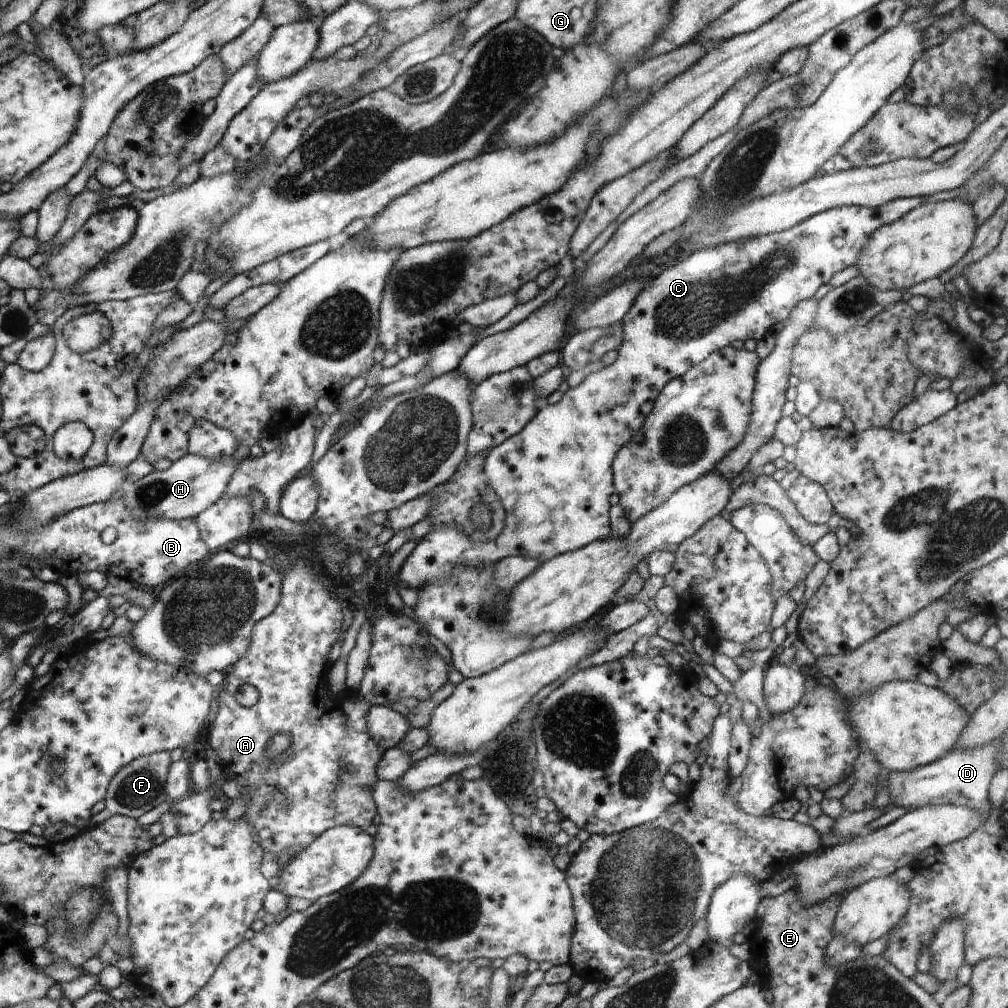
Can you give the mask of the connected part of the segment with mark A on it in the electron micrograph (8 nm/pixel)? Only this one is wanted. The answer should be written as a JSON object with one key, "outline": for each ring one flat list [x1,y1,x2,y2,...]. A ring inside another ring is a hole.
{"outline":[[276,528,270,531,269,536,273,542,284,544,292,566,282,578,278,606,272,614,254,624,246,654,234,663,224,676,223,685,217,690,220,707,216,720,212,722,209,746,220,758,222,778,232,782,235,780,242,788,241,796,250,798,250,807,243,818,254,826,263,853,279,859,284,852,290,852,291,856,300,854,324,830,334,826,348,825,366,830,372,824,377,808,370,788,379,779,376,764,384,758,385,750,374,742,372,736,368,736,366,716,370,706,358,700,356,693,348,691,346,687,338,694,330,692,327,679,332,667,330,650,342,637,348,622,348,607,334,600,326,585,318,582,315,562,295,543,291,543,283,531],[244,684,258,690,258,702,249,708,240,705,234,697],[280,732,290,736,290,748,270,760,266,758,266,748,272,736]]}

